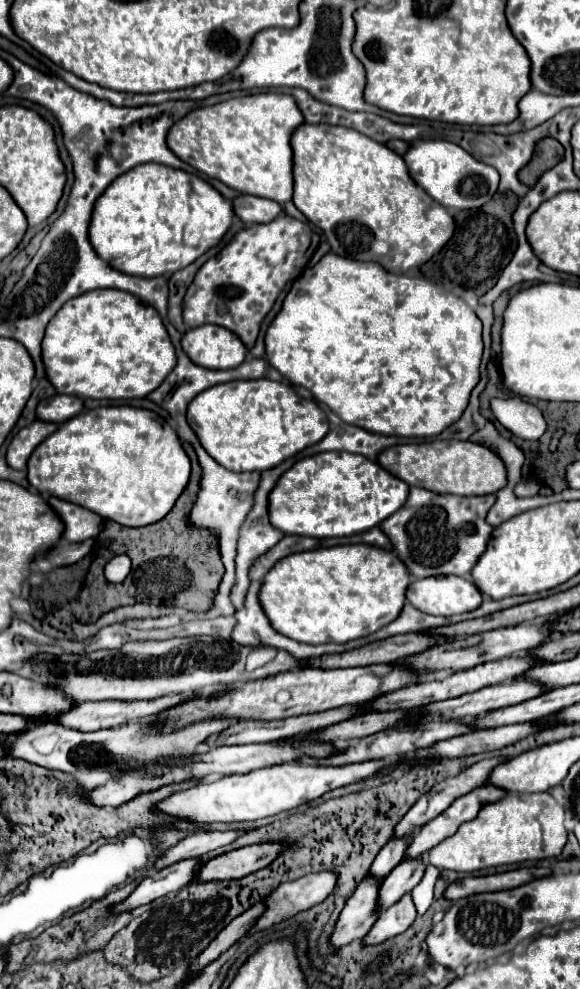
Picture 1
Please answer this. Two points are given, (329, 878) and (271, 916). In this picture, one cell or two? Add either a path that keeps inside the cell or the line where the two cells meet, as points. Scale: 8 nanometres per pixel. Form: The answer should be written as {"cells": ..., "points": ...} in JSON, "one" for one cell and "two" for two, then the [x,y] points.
{"cells":"one","points":[[300,900]]}

